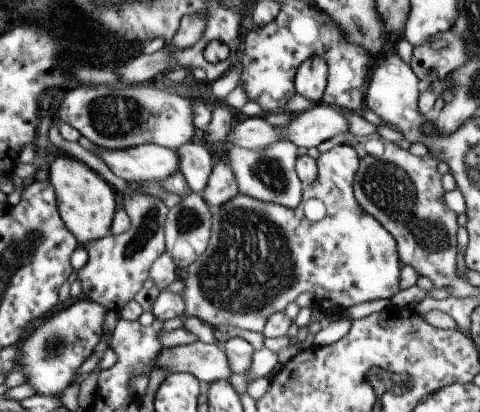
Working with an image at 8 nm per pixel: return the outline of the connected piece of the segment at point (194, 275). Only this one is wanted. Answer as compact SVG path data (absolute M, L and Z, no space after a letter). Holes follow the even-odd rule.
M334 144L315 159L316 179L303 187L300 203L294 208L261 202L236 194L225 204L211 212L211 226L206 249L184 271L183 312L178 316L178 328L184 319L196 317L213 327L227 325L238 328L240 334L261 332L264 322L303 291L313 293L314 302L320 309L348 309L354 304L374 300L390 300L398 293L398 274L402 267L397 256L394 238L371 215L368 215L353 196L353 179L359 166L359 157L348 144ZM308 199L318 199L325 207L324 217L310 221L302 212Z

